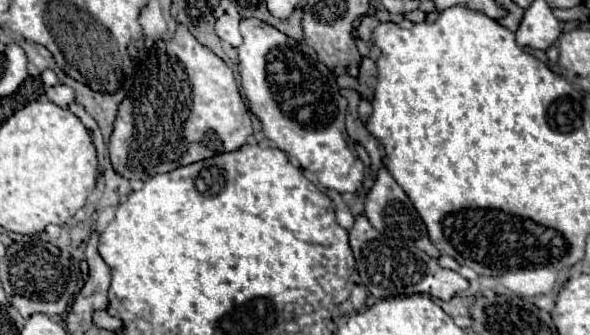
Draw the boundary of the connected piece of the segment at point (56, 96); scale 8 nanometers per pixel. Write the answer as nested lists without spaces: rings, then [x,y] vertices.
[[[57,84],[57,86],[51,86],[51,88],[45,88],[45,98],[61,108],[65,108],[67,104],[75,102],[75,94],[71,88],[63,86],[63,84]]]

